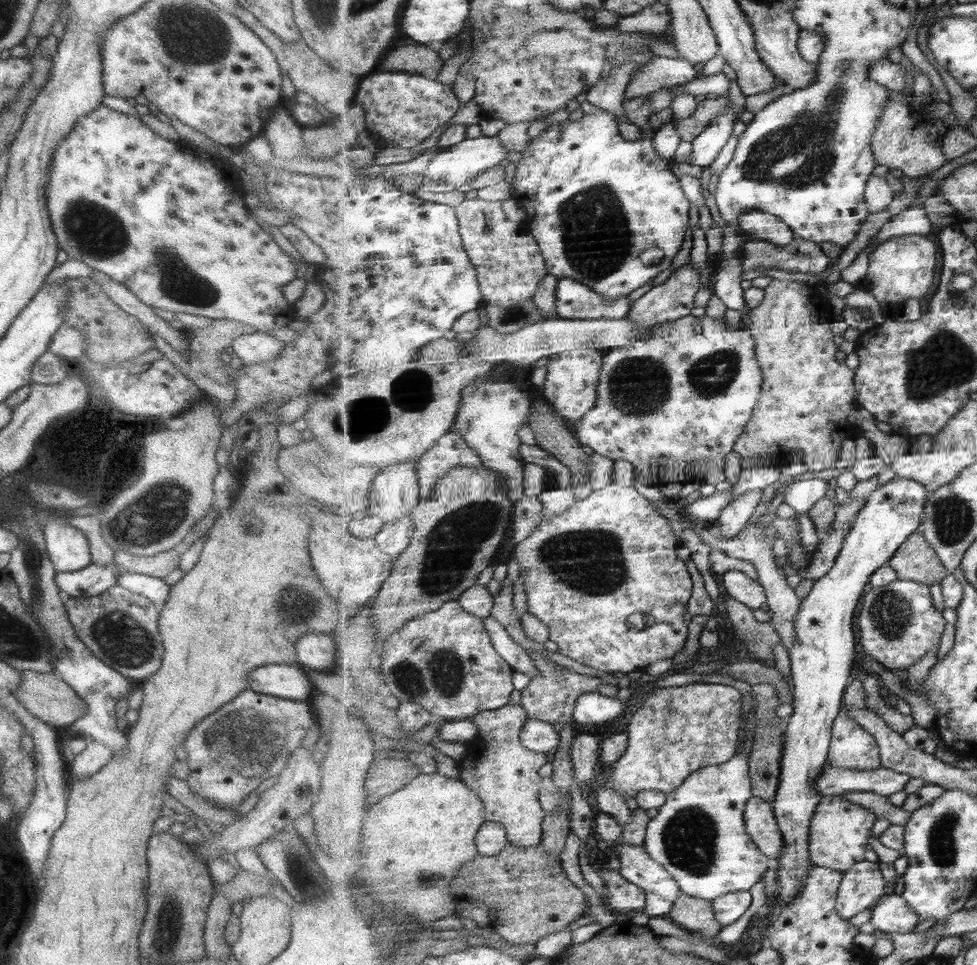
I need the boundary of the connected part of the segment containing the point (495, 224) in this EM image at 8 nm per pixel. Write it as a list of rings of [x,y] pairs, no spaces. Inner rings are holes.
[[[475,197],[455,207],[463,245],[471,263],[476,267],[480,288],[486,305],[512,307],[525,299],[533,299],[537,286],[549,275],[539,244],[525,221],[510,222],[503,212],[503,201],[488,202]]]

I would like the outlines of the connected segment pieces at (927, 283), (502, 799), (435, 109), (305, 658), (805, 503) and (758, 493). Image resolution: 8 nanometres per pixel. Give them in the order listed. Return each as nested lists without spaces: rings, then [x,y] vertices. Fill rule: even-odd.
[[[899,236],[887,242],[883,242],[875,251],[871,253],[871,263],[867,274],[867,282],[871,285],[871,292],[876,296],[876,299],[882,306],[885,318],[901,318],[901,306],[905,300],[909,298],[923,298],[929,288],[935,282],[935,272],[937,272],[937,264],[939,264],[939,254],[937,254],[937,244],[929,238],[914,236]]]
[[[505,704],[498,710],[481,712],[471,721],[479,728],[479,734],[467,756],[460,761],[459,778],[482,798],[486,821],[503,824],[510,844],[520,847],[541,845],[547,813],[540,800],[544,778],[539,770],[551,762],[552,756],[523,746],[520,733],[529,722],[527,711],[521,704]]]
[[[382,70],[364,76],[356,92],[347,100],[360,116],[365,140],[380,148],[413,148],[427,140],[437,126],[449,123],[462,107],[453,85],[442,84],[418,73]]]
[[[313,633],[300,635],[295,641],[294,653],[298,666],[311,670],[327,670],[334,666],[335,647],[331,634]]]
[[[813,475],[812,479],[801,480],[791,485],[789,493],[785,495],[785,503],[791,506],[797,514],[808,514],[808,512],[827,496],[829,484],[827,476]]]
[[[751,490],[751,492],[736,498],[721,513],[719,521],[721,521],[722,528],[718,535],[725,540],[735,538],[741,533],[743,526],[751,520],[751,516],[755,514],[761,500],[763,500],[763,490]]]

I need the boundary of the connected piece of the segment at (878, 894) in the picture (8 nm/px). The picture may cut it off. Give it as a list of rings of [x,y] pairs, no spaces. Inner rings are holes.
[[[867,859],[845,871],[838,896],[838,911],[847,920],[873,907],[888,890],[879,862]]]

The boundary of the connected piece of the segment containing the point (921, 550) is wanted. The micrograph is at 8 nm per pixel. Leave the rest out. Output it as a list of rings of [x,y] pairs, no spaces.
[[[915,531],[902,544],[889,564],[897,571],[899,579],[919,581],[931,586],[941,584],[949,574],[938,552],[921,531]]]

